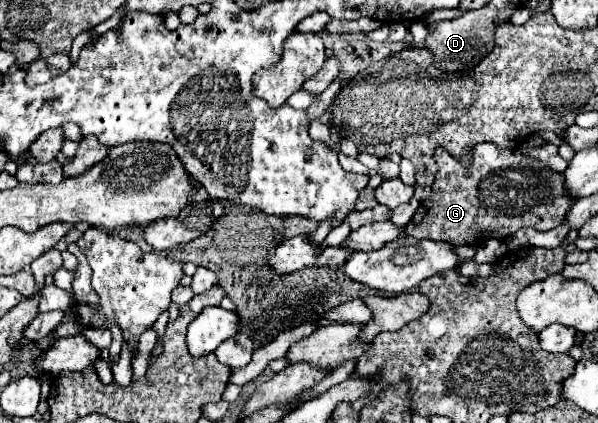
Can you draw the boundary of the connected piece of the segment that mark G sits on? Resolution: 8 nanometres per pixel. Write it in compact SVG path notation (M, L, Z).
M479 143L469 149L471 165L463 165L461 159L451 157L447 149L435 149L437 175L433 183L431 197L423 201L413 215L411 223L407 223L407 235L415 239L431 239L431 241L451 241L457 245L483 245L487 239L505 239L521 227L533 227L537 231L549 231L563 223L565 211L573 205L573 199L563 191L563 179L559 173L551 171L543 163L525 157L521 151L497 149L493 143Z

